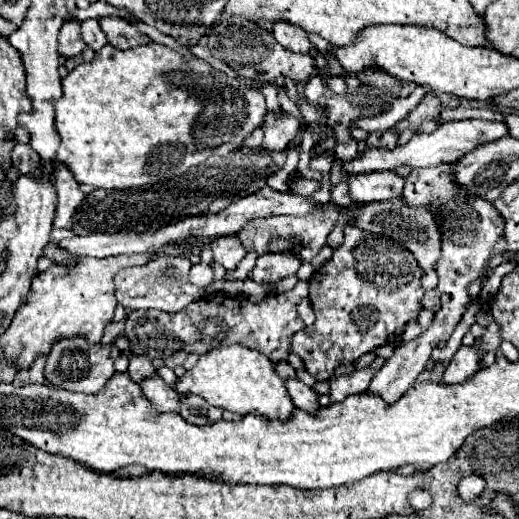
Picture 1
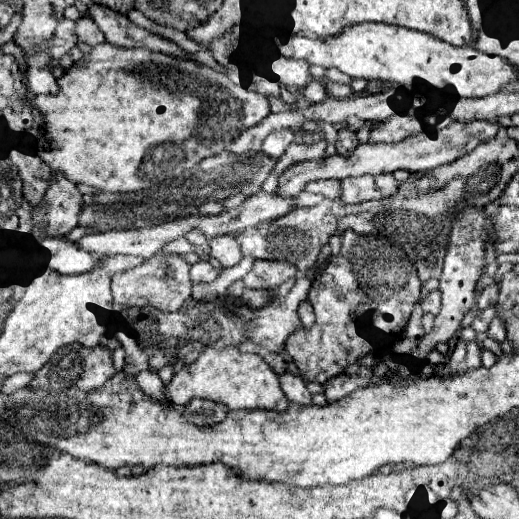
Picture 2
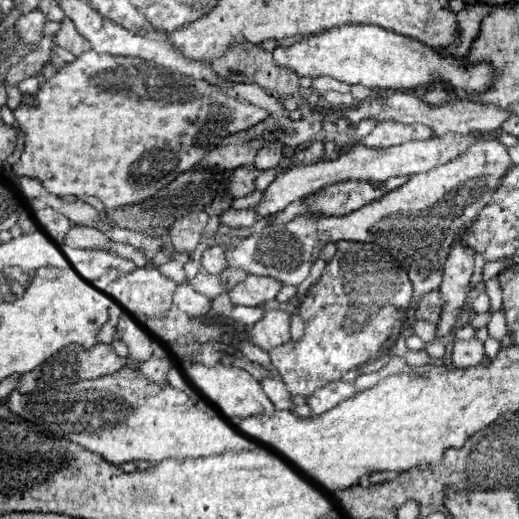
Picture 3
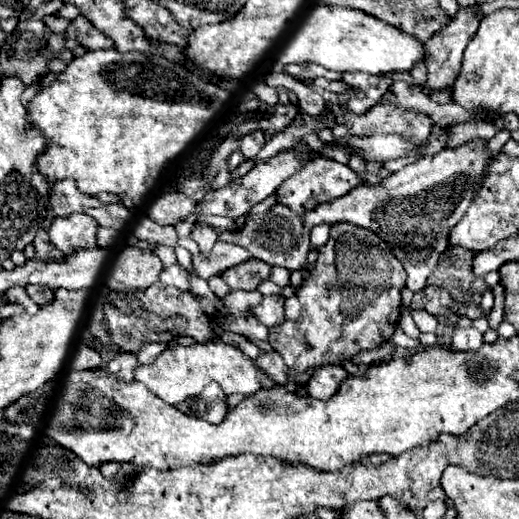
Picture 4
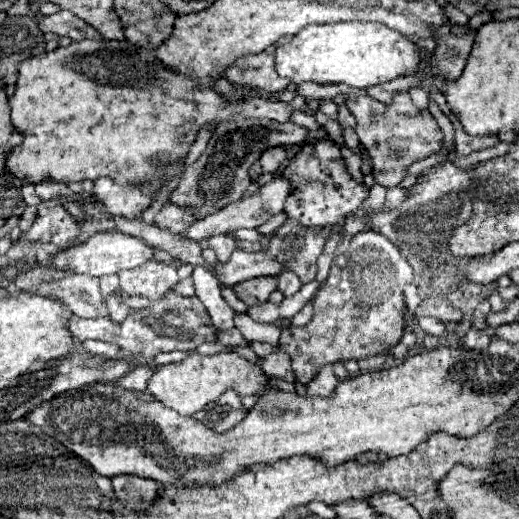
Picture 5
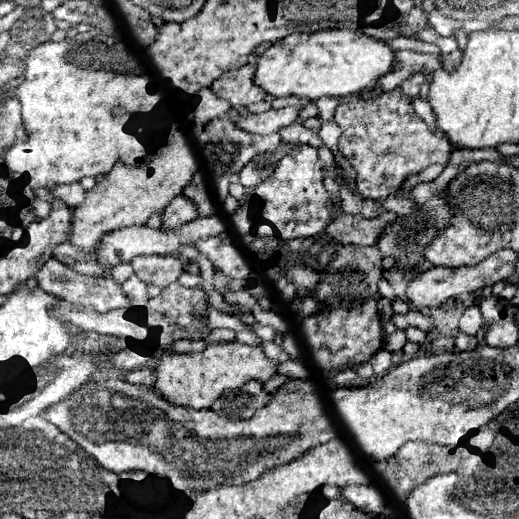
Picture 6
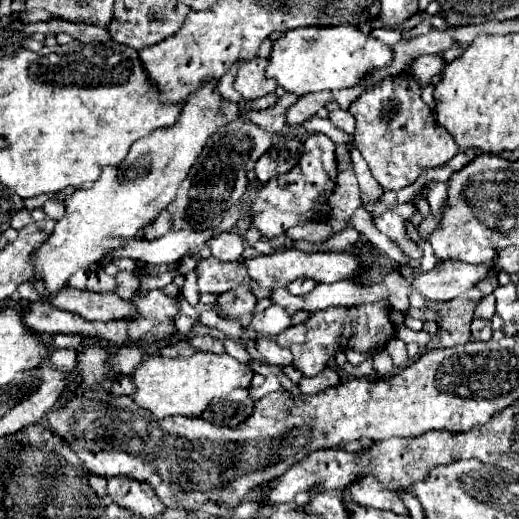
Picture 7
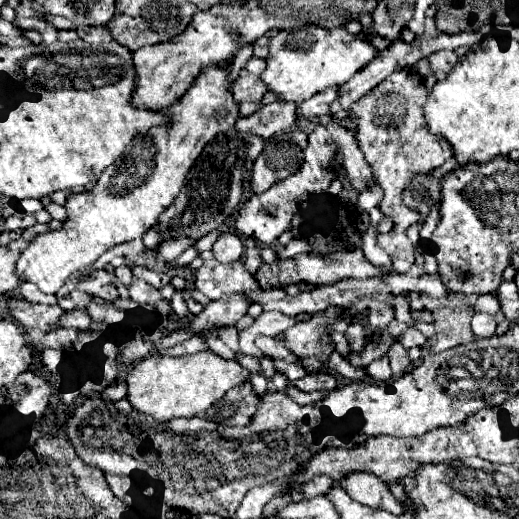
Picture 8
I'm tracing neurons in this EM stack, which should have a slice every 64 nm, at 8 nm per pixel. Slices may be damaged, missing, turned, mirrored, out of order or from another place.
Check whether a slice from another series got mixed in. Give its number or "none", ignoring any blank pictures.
none

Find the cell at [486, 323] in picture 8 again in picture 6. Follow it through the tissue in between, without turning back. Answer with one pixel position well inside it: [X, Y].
[464, 342]

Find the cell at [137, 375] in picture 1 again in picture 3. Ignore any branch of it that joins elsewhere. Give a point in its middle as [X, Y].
[132, 333]

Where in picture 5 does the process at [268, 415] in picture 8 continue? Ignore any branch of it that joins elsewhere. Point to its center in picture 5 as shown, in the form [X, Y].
[456, 391]

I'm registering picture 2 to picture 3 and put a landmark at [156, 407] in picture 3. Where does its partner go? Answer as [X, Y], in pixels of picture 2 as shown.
[148, 416]

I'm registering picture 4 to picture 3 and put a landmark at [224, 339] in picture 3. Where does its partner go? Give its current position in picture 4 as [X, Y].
[222, 317]

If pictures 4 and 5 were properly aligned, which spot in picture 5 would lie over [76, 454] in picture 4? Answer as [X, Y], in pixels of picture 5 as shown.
[91, 463]

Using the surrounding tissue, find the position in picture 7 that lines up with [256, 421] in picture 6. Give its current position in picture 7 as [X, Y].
[239, 431]

